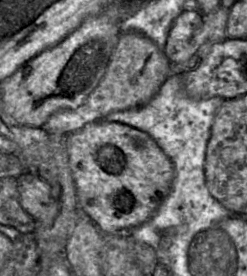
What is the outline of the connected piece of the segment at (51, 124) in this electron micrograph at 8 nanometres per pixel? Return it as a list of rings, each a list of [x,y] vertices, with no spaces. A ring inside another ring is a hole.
[[[122,32],[103,78],[86,102],[76,109],[53,113],[42,128],[48,134],[68,135],[112,112],[143,106],[159,92],[169,75],[170,61],[151,39],[137,32]]]

